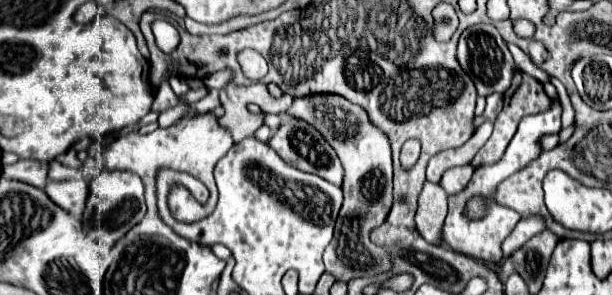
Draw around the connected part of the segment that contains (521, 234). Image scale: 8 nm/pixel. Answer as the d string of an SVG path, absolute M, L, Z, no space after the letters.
M527 216L527 218L523 218L515 226L515 230L503 242L505 258L509 258L515 250L519 250L519 246L523 246L525 240L531 240L535 234L541 234L543 230L547 230L545 218L541 218L541 216Z

